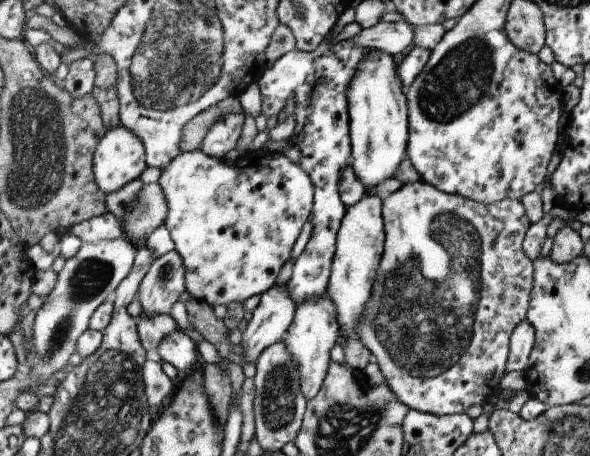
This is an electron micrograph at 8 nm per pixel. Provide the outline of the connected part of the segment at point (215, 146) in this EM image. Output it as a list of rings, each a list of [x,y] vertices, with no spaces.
[[[241,113],[219,120],[203,141],[202,151],[205,151],[209,157],[224,160],[239,145],[245,126],[245,115]]]

